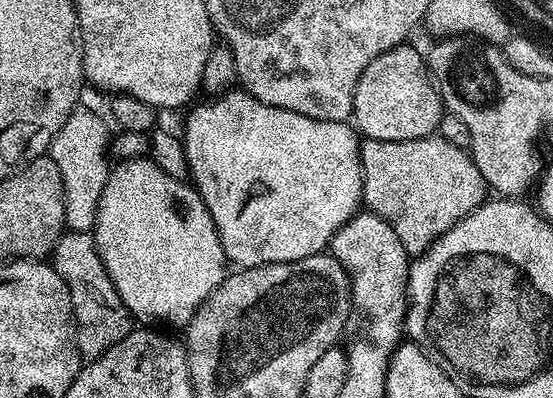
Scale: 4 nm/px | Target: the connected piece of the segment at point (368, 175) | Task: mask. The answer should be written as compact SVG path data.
M439 136L401 142L361 141L360 175L364 181L363 205L394 228L394 236L402 240L409 256L425 253L441 234L486 198L486 183L471 153Z

